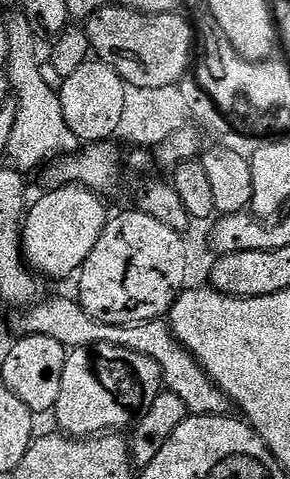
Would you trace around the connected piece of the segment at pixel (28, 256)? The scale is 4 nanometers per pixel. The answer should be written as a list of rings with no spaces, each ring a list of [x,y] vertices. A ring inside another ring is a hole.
[[[77,184],[46,191],[50,192],[44,193],[31,208],[29,205],[25,213],[22,221],[22,255],[35,273],[62,280],[65,276],[73,277],[81,269],[88,254],[92,254],[92,246],[100,242],[108,213],[102,201],[105,199],[99,193],[79,188]]]

